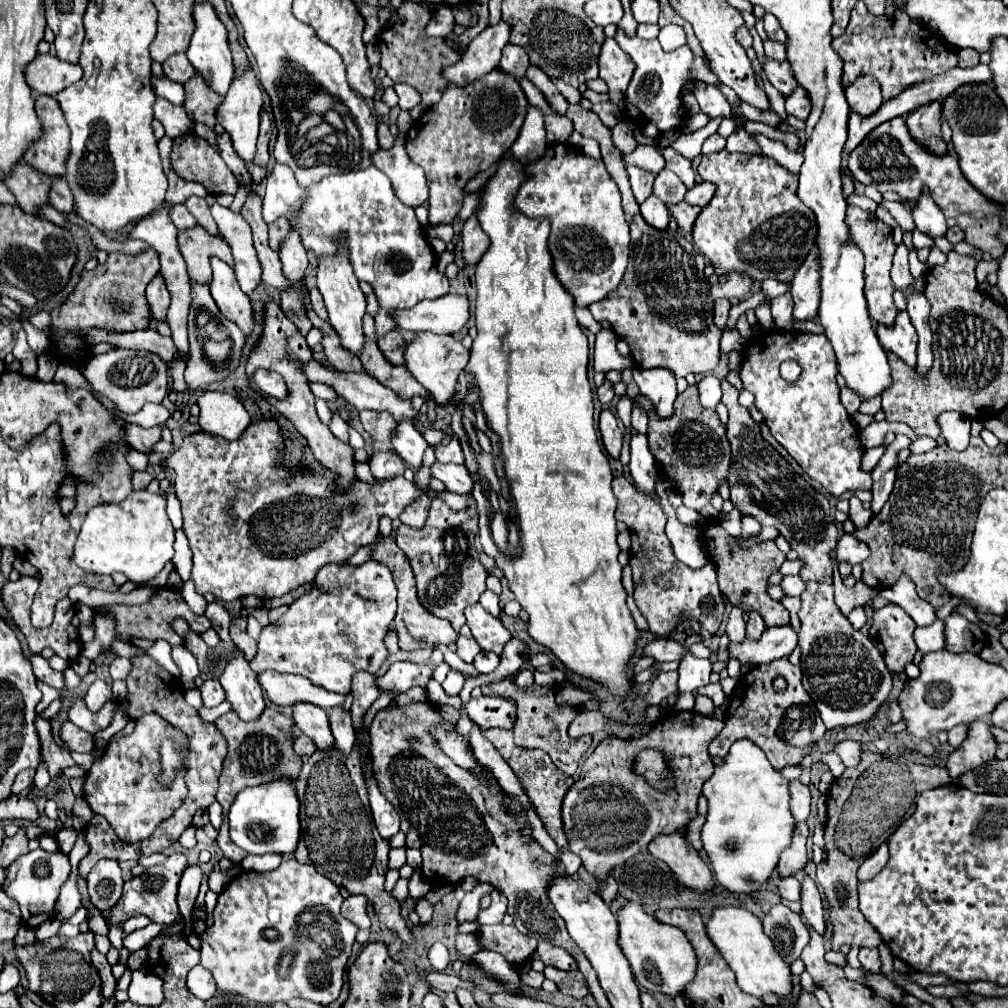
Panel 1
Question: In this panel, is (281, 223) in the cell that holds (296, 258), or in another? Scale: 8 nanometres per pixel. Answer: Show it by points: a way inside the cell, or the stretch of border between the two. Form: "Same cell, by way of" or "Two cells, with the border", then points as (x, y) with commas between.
Two cells, with the border (278, 252), (280, 251), (281, 245), (285, 242), (285, 237), (288, 237), (289, 229), (291, 229), (293, 225)

